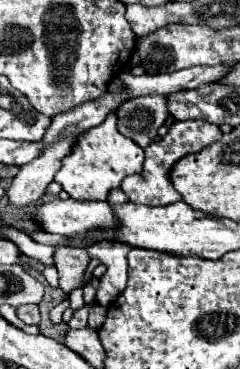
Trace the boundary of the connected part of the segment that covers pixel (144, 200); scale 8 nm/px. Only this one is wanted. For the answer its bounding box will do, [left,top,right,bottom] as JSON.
[121,120,223,206]

